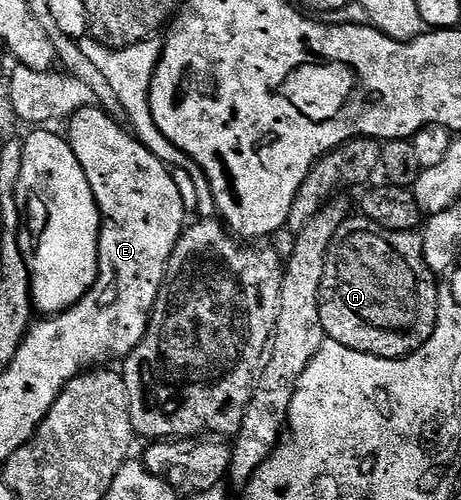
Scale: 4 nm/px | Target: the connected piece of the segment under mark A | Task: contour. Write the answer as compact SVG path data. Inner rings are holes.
M365 217L347 218L342 223L340 229L332 237L332 241L326 247L326 260L324 261L324 271L322 284L320 285L318 305L320 307L320 321L326 330L326 338L329 342L339 343L348 349L356 349L360 353L375 355L381 359L402 359L405 355L411 355L414 351L421 349L432 337L434 327L438 324L438 287L434 284L435 272L431 271L426 259L422 255L422 236L412 231L389 231L380 225L376 225L371 219Z

